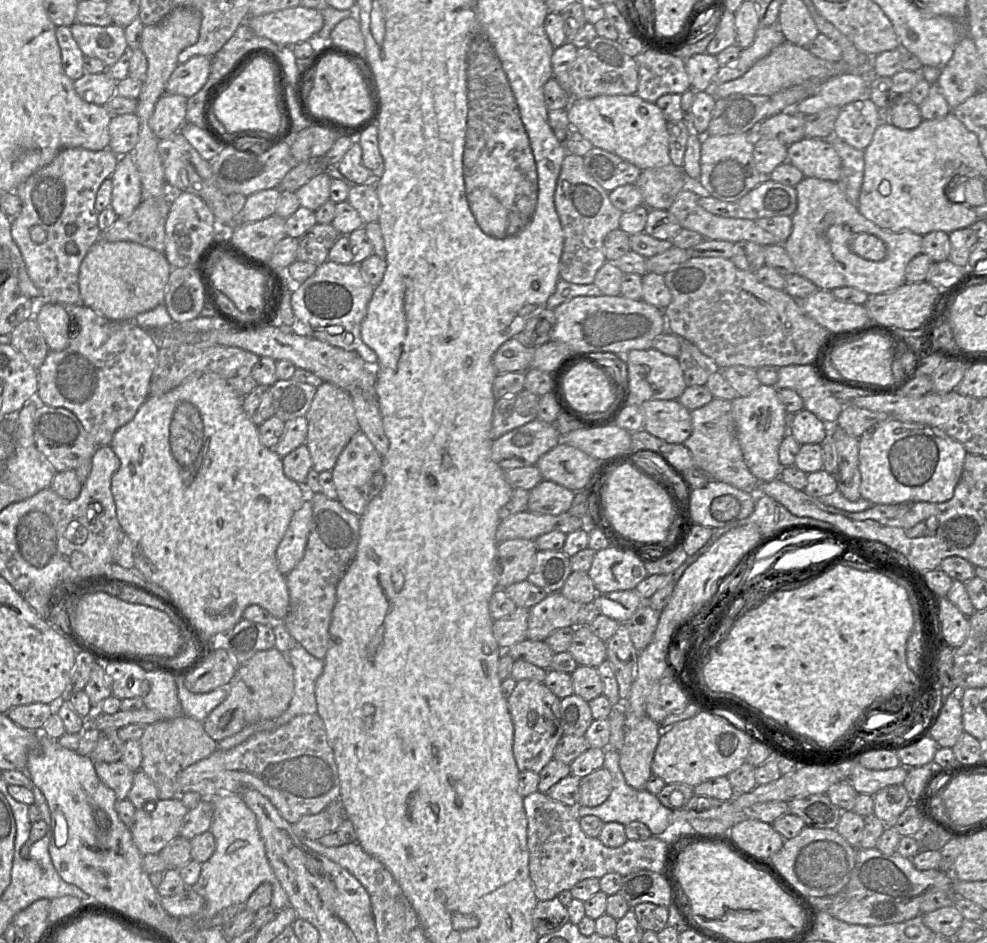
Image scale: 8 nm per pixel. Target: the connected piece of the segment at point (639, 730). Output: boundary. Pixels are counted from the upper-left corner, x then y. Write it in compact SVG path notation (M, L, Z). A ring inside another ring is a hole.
M647 715L628 725L623 746L618 752L619 767L630 787L645 789L652 774L651 764L660 735L660 725Z

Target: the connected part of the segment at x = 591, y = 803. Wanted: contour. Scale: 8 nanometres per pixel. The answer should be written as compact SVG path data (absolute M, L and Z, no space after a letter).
M604 767L580 779L578 806L596 807L612 792L612 775Z

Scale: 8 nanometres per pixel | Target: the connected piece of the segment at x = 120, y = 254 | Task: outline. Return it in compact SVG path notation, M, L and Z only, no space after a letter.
M98 240L79 268L80 303L107 319L133 321L138 314L163 304L171 269L165 254L149 247Z

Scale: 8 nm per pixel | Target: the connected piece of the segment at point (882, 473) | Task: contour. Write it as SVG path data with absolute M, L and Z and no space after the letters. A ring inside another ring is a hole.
M897 419L879 422L859 438L861 497L875 504L946 502L953 497L966 455L960 442L936 427Z

